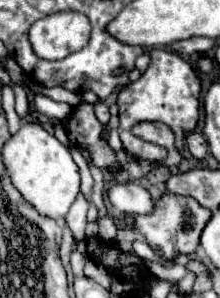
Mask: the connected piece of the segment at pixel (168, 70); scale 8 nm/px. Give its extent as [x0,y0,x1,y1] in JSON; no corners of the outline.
[117,50,201,164]

